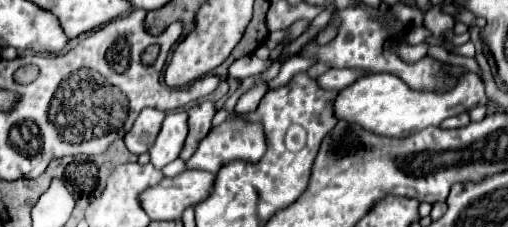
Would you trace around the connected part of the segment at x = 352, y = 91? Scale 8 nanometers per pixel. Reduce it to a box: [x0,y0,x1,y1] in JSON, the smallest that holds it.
[333,74,489,138]

